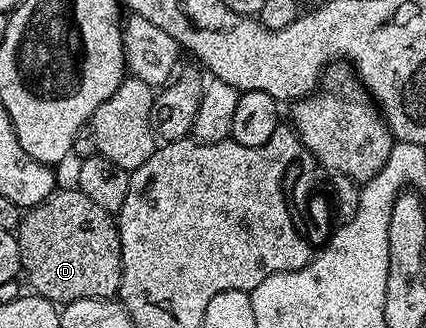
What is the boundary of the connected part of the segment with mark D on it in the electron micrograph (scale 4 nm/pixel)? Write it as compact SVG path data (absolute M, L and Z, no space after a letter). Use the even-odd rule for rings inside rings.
M78 187L62 189L22 214L17 228L22 272L25 277L27 273L27 281L38 296L46 301L54 301L59 307L77 299L114 298L119 292L123 262L116 218L107 213L105 207L97 207L97 203L93 203L93 199L89 199L89 195L85 195Z

